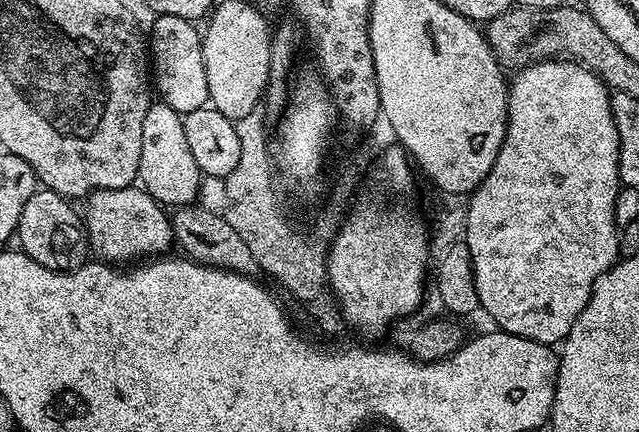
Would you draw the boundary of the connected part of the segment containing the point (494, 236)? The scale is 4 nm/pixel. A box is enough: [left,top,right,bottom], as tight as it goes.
[464,60,621,344]

